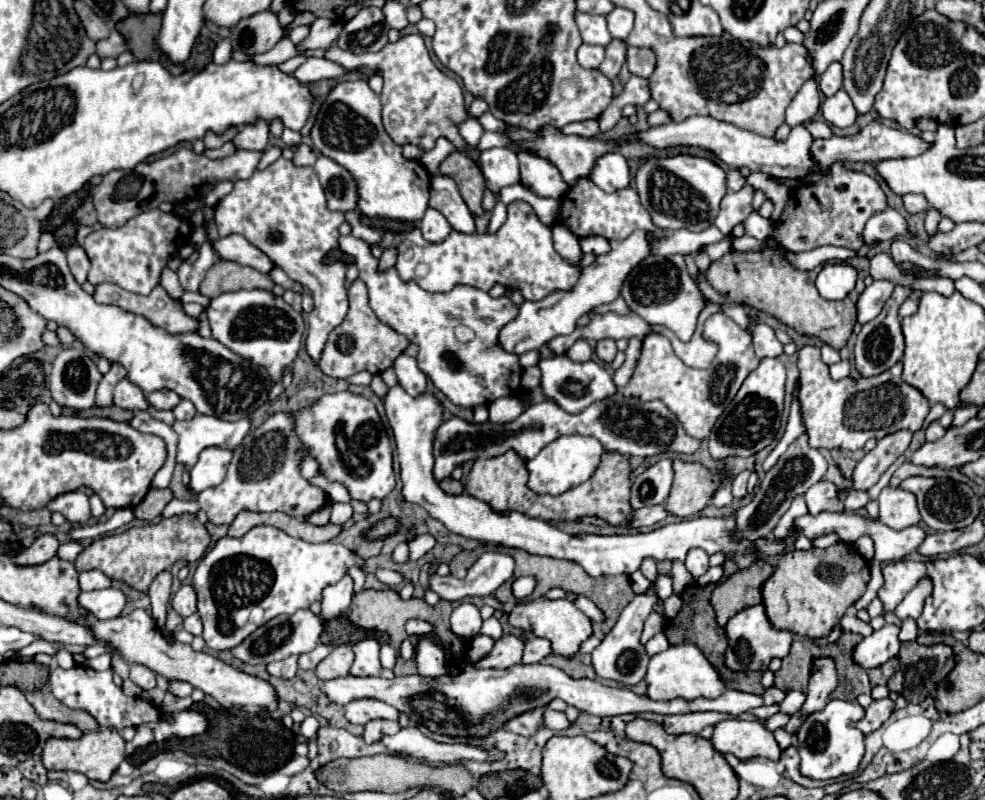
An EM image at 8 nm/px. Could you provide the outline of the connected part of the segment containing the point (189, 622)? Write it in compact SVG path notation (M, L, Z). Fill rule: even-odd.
M192 614L192 616L184 618L184 624L182 626L184 626L184 630L188 630L194 636L200 636L202 634L202 620L200 620L198 614Z

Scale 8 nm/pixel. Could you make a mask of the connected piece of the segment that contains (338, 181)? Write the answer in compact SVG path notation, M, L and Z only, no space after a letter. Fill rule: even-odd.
M320 154L314 164L314 172L318 174L320 184L326 192L330 210L348 212L348 210L358 208L360 198L358 198L356 180L352 178L352 174L344 166L340 166L332 158Z

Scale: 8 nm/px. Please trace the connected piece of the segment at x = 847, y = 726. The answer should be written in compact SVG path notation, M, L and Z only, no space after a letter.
M830 700L824 710L810 714L796 732L798 752L802 758L800 772L814 780L830 780L842 774L856 772L864 754L864 734L856 730L854 724L862 716L864 708L858 702L848 700Z

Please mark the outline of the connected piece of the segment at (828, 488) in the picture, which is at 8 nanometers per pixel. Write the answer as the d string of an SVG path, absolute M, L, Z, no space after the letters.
M818 482L814 484L806 494L804 500L808 504L808 512L812 516L820 512L844 512L844 502L840 496L840 490L832 482Z

